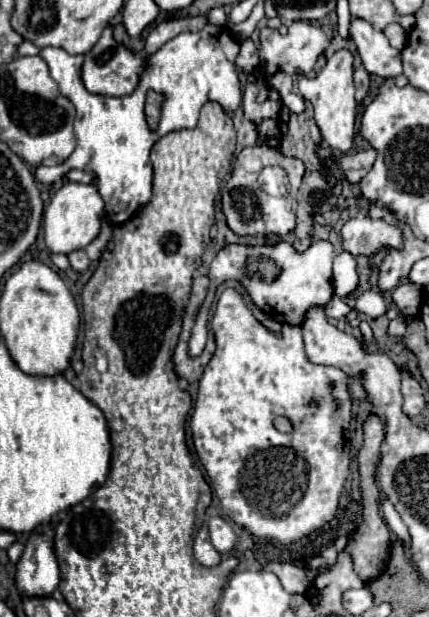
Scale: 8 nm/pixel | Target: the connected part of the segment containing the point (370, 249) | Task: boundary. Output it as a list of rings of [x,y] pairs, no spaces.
[[[368,215],[348,219],[342,227],[342,247],[354,257],[366,255],[370,259],[382,249],[400,251],[404,247],[402,229]]]

